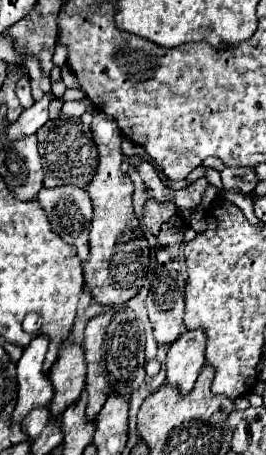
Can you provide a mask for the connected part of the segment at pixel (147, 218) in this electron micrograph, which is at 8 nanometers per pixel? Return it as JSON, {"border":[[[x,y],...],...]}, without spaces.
{"border":[[[148,199],[144,205],[144,215],[142,215],[142,225],[152,233],[158,235],[160,227],[170,221],[170,217],[176,213],[174,203],[158,203],[154,199]]]}

